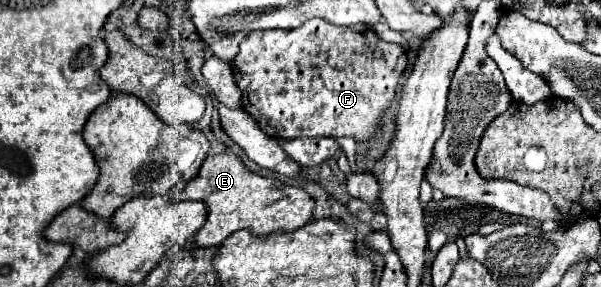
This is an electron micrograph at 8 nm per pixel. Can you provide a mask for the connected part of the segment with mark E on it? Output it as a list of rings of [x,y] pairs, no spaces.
[[[233,152],[211,156],[203,162],[197,178],[193,178],[183,192],[173,200],[203,200],[209,208],[207,220],[197,234],[197,246],[219,246],[223,238],[235,230],[249,228],[255,236],[267,236],[273,232],[293,232],[313,220],[315,198],[299,186],[287,186],[277,178],[265,178],[251,172],[245,162]]]

